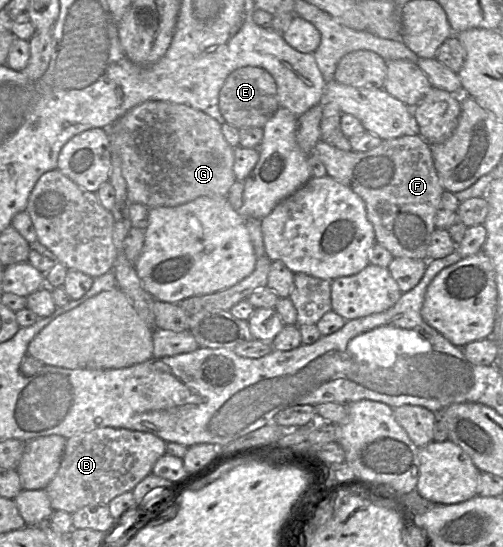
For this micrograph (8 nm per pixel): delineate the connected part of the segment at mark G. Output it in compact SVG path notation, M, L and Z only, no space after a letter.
M146 101L126 112L108 131L110 142L121 158L130 201L152 208L178 206L200 196L227 197L236 181L234 148L226 141L221 126L203 111L169 101Z

